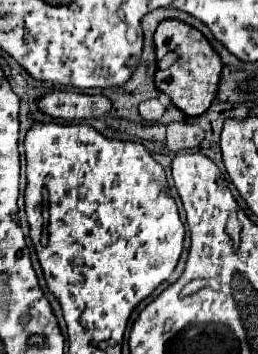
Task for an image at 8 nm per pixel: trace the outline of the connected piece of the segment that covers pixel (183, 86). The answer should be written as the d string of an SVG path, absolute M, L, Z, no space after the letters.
M163 20L155 32L155 46L157 46L157 52L177 50L177 62L171 68L159 70L155 74L157 88L165 92L171 98L171 102L179 110L183 110L187 116L203 114L217 98L217 88L221 80L221 70L223 70L219 54L213 50L209 40L197 28L181 20Z

